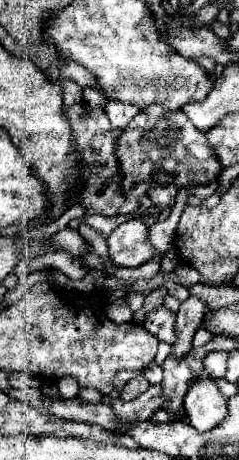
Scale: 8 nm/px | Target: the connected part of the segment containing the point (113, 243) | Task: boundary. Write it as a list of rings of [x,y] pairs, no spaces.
[[[141,220],[119,224],[107,238],[109,258],[115,266],[141,266],[155,256],[153,246],[147,242],[147,226]]]

